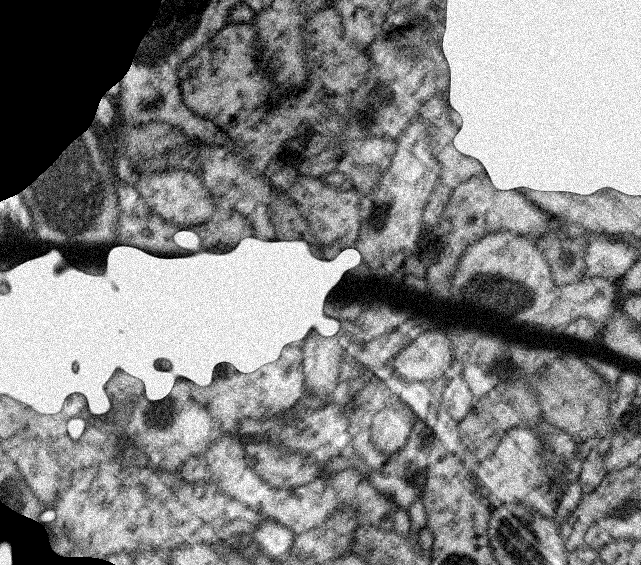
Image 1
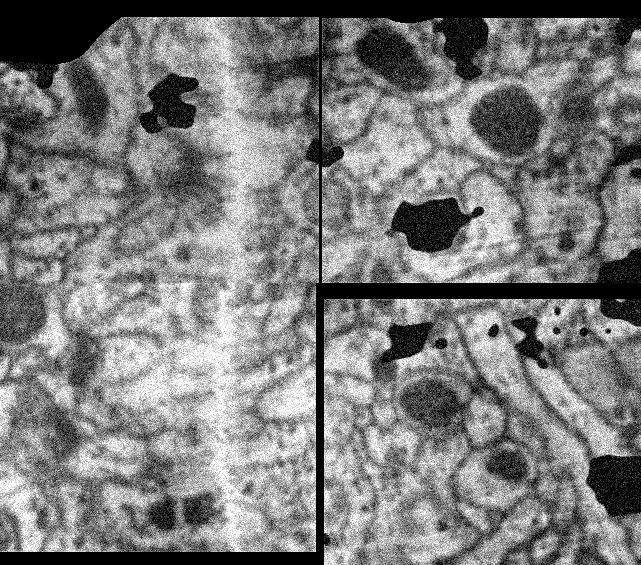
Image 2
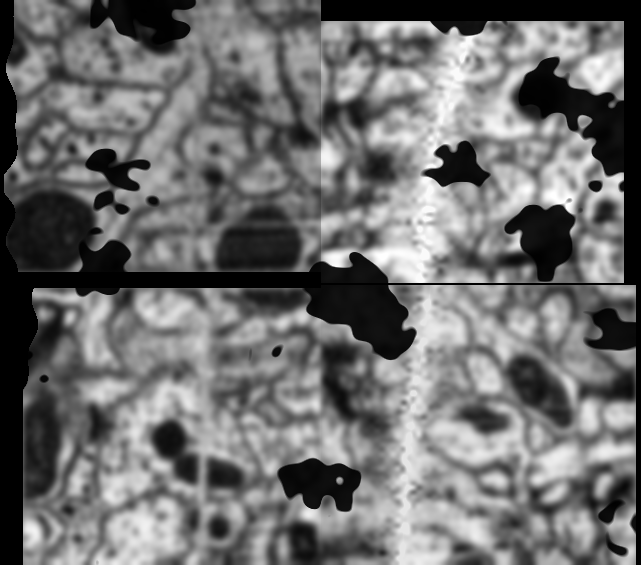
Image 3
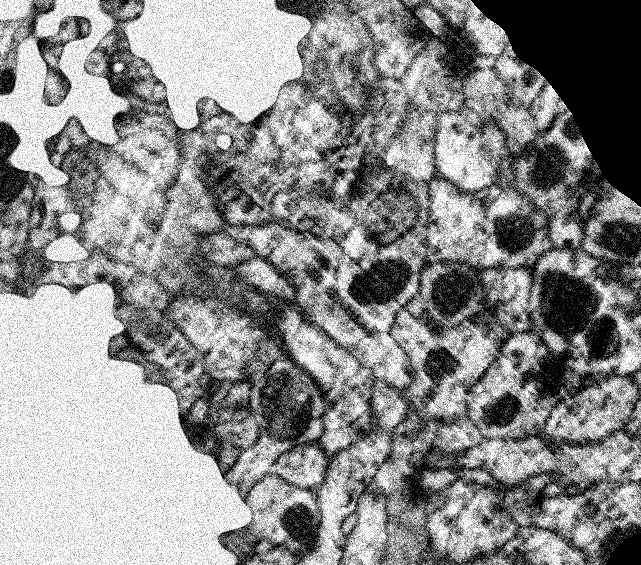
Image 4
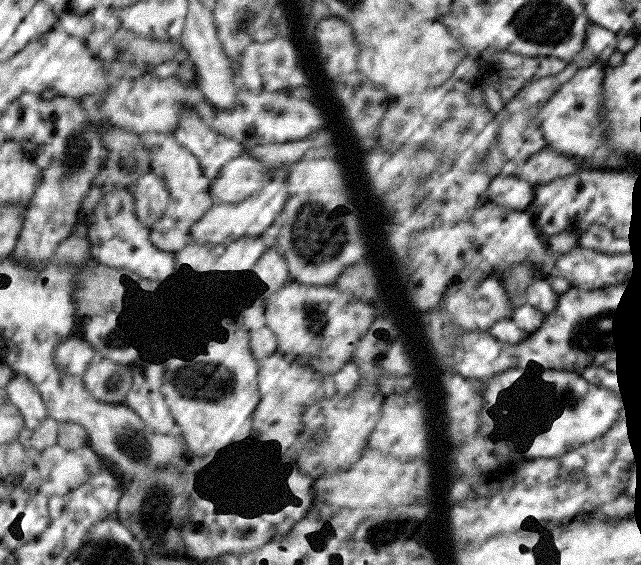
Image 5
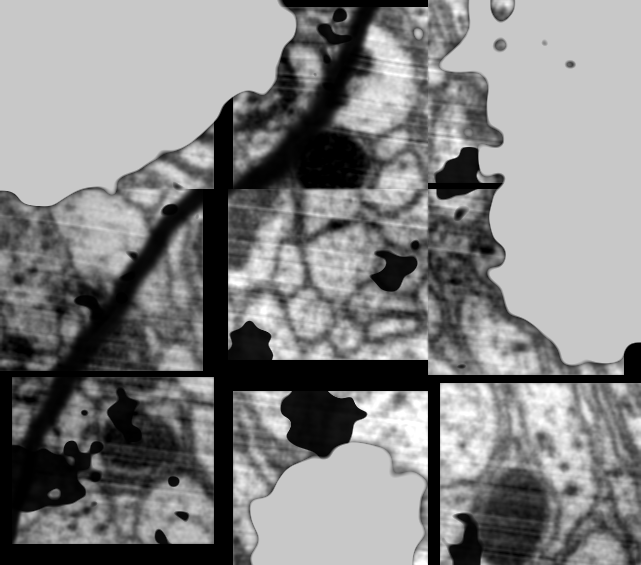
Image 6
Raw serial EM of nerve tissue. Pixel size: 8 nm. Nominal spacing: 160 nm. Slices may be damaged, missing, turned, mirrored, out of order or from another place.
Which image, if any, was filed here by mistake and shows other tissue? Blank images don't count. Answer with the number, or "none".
6

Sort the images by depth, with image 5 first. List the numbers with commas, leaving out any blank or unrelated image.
5, 1, 3, 2, 4

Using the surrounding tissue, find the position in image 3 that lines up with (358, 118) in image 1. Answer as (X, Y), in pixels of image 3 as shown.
(255, 479)

